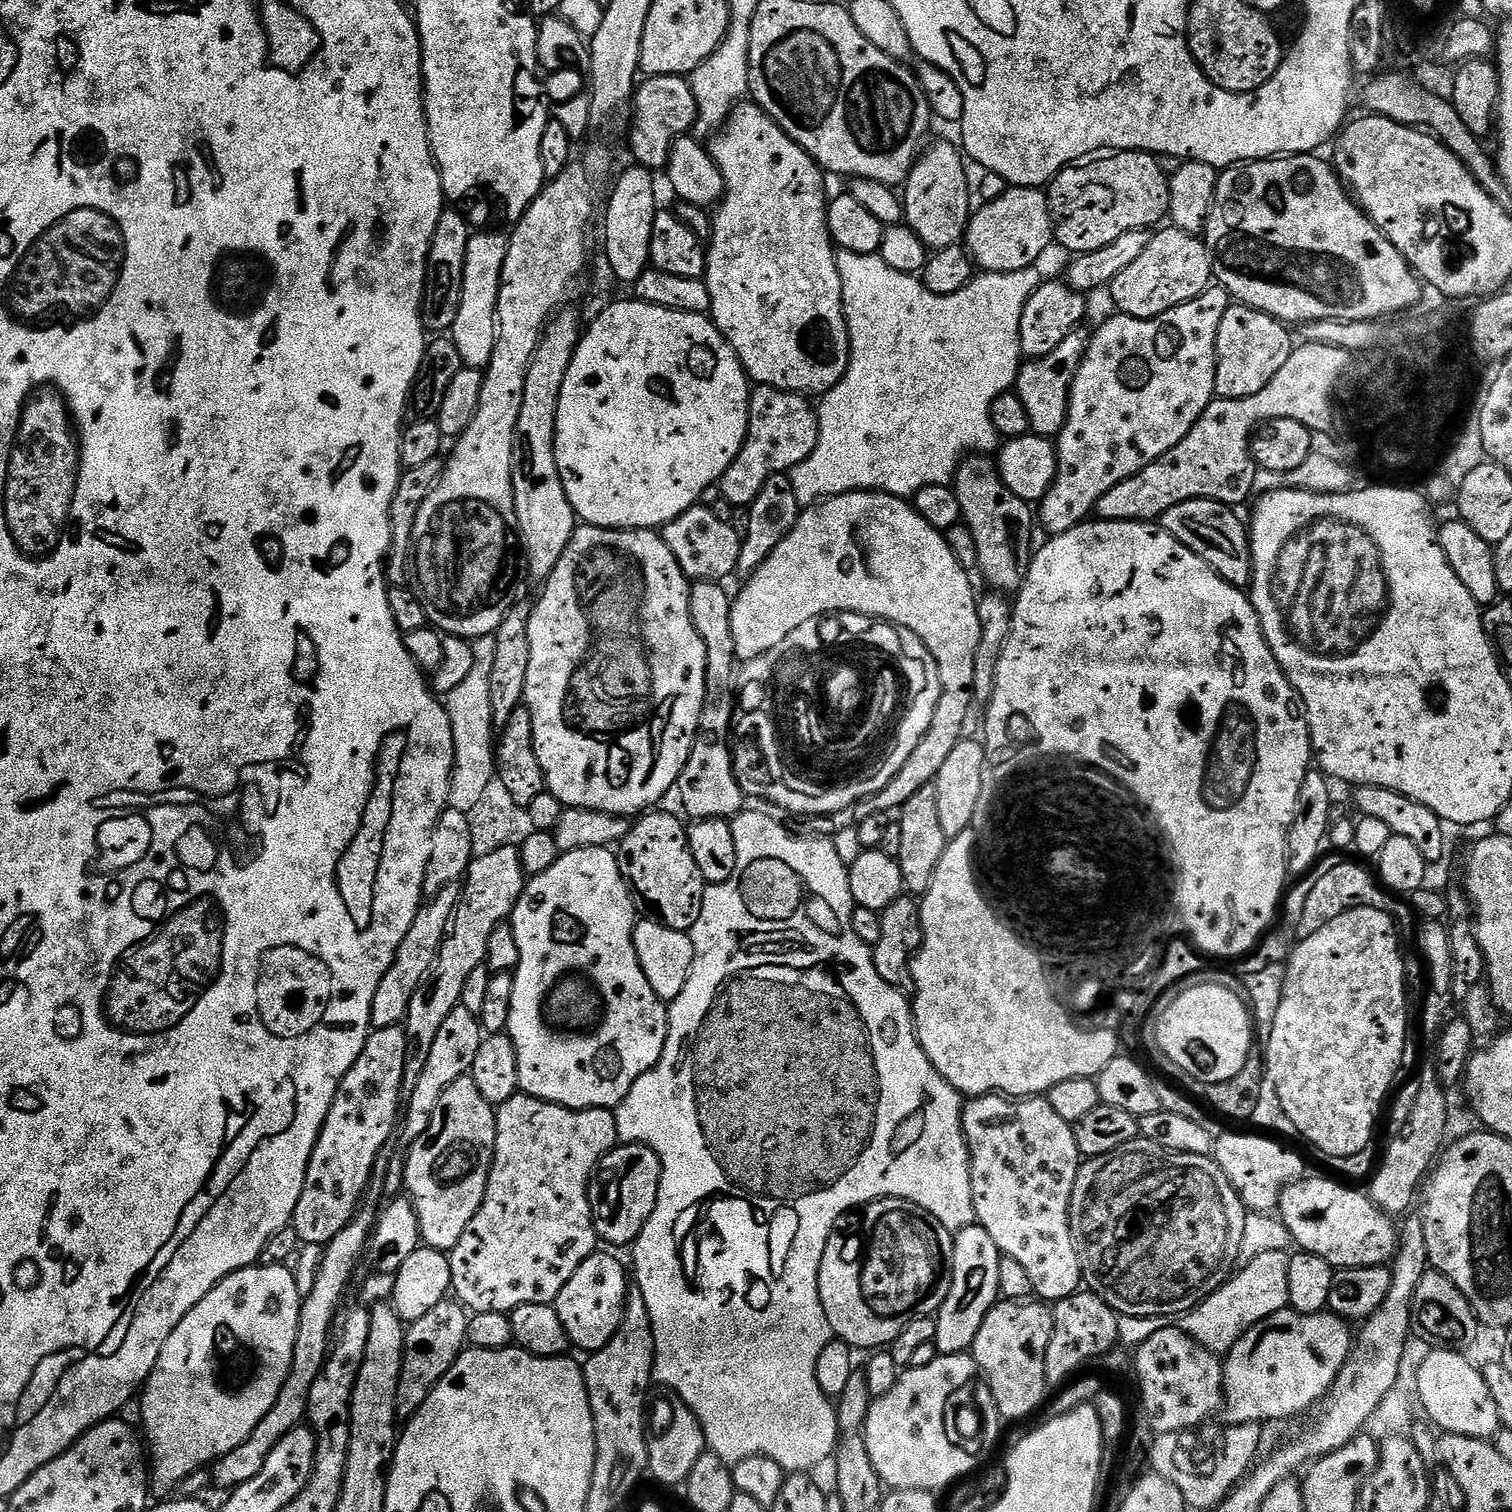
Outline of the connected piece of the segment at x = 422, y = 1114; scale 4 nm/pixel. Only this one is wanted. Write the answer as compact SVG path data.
M459 1004L457 1008L450 1010L449 1016L442 1021L442 1026L438 1030L434 1047L430 1049L430 1058L422 1070L422 1078L418 1078L418 1086L414 1086L414 1090L407 1093L406 1111L402 1116L405 1141L411 1142L426 1134L430 1118L434 1114L434 1106L438 1106L438 1098L446 1094L446 1086L454 1086L458 1078L471 1073L481 1039L482 1029L477 1016L470 1014L470 1010L466 1010L464 1004Z

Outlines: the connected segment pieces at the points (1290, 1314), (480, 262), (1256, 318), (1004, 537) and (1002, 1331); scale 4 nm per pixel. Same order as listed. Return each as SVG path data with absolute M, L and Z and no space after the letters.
M1285 1310L1258 1322L1245 1336L1238 1341L1235 1346L1223 1357L1224 1366L1224 1406L1222 1409L1223 1423L1229 1424L1258 1424L1263 1425L1264 1420L1288 1420L1291 1416L1300 1416L1307 1408L1312 1408L1316 1403L1323 1401L1332 1390L1332 1383L1338 1378L1338 1374L1344 1369L1344 1363L1352 1354L1354 1347L1354 1332L1351 1332L1349 1321L1343 1316L1337 1316L1331 1311L1315 1312L1309 1316L1304 1316L1301 1312Z
M477 231L466 246L466 266L460 291L458 318L454 318L450 338L458 346L460 362L466 368L485 369L496 345L496 307L502 283L502 266L508 253L508 236L500 232Z
M1233 303L1218 326L1216 343L1216 396L1222 400L1241 400L1250 394L1258 394L1286 366L1294 347L1292 336L1281 321L1250 308L1246 304Z
M972 454L961 460L956 467L954 487L962 523L974 534L974 546L978 546L978 572L992 587L989 589L1000 594L1019 593L1034 555L1034 512L1028 509L1029 501L1018 498L1004 485L997 461L988 454Z
M1001 1299L986 1314L970 1349L970 1354L980 1368L981 1377L988 1383L988 1389L992 1391L996 1409L1005 1421L1026 1419L1040 1403L1041 1405L1045 1403L1050 1392L1050 1385L1046 1378L1046 1346L1050 1346L1052 1313L1043 1303L1032 1303Z

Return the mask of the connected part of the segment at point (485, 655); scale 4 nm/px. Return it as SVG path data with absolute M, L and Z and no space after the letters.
M495 635L478 636L472 640L474 666L470 666L470 674L466 674L462 686L446 696L450 730L454 734L454 766L448 787L448 807L466 813L481 801L482 794L496 776L494 725L490 706L490 674L494 674L495 645Z

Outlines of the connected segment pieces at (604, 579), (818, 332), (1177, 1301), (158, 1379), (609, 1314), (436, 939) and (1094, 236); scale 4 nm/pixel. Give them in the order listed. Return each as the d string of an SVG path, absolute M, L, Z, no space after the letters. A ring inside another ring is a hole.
M580 526L570 538L562 558L558 558L558 566L554 566L543 585L544 593L541 594L540 601L532 604L532 617L528 623L530 670L526 670L526 690L522 704L530 710L530 718L534 722L534 754L538 754L538 766L542 766L547 791L562 801L565 808L585 808L611 816L632 818L659 805L656 803L671 788L673 791L677 787L700 725L708 669L706 646L690 618L689 587L688 577L684 575L682 566L678 566L674 554L670 554L670 546L666 546L659 531L646 528L617 530Z
M741 102L736 105L727 124L711 137L710 151L712 160L720 167L720 173L724 179L724 199L720 201L712 216L712 239L706 248L708 258L706 283L710 290L710 302L712 303L710 319L717 330L724 335L728 345L736 351L740 365L748 373L748 379L753 385L801 394L829 392L846 374L850 345L848 323L844 317L842 278L838 274L836 265L837 249L833 245L832 235L828 229L830 196L824 193L825 173L813 156L806 150L802 150L802 146L798 146L798 142L790 139L778 126L778 122L771 120L755 102Z
M1137 1138L1126 1142L1126 1146L1118 1146L1118 1150L1110 1150L1110 1154L1093 1156L1085 1159L1080 1165L1080 1173L1074 1182L1072 1201L1068 1211L1068 1221L1072 1231L1072 1241L1078 1254L1080 1275L1087 1291L1093 1292L1102 1302L1106 1302L1113 1312L1120 1316L1167 1316L1179 1317L1185 1312L1191 1312L1210 1294L1219 1290L1228 1277L1233 1275L1238 1258L1238 1246L1242 1246L1242 1229L1246 1227L1248 1212L1234 1186L1222 1174L1215 1159L1211 1155L1182 1154L1181 1152L1167 1152L1162 1146L1154 1146L1154 1142Z
M269 1264L267 1266L243 1268L234 1274L230 1274L220 1284L216 1284L214 1290L210 1290L210 1294L206 1294L206 1298L202 1298L202 1302L198 1302L198 1306L194 1306L194 1310L190 1310L190 1314L186 1314L186 1318L182 1318L182 1322L178 1322L174 1334L170 1334L170 1338L166 1338L166 1346L162 1346L162 1354L158 1354L158 1362L148 1376L148 1383L142 1389L144 1406L142 1428L143 1431L148 1431L146 1444L150 1449L150 1488L155 1495L156 1492L160 1495L157 1497L167 1497L171 1493L168 1491L175 1484L180 1484L187 1476L194 1475L203 1464L209 1463L208 1465L211 1465L221 1456L230 1454L230 1450L234 1450L242 1442L246 1442L250 1438L254 1426L258 1426L258 1422L262 1422L262 1418L266 1418L266 1414L274 1406L274 1402L286 1382L290 1362L294 1358L294 1338L298 1334L298 1314L300 1313L301 1299L298 1294L295 1275L283 1266Z
M597 1250L585 1258L582 1266L574 1270L570 1282L562 1286L554 1307L562 1326L566 1326L569 1345L581 1348L584 1354L602 1350L614 1338L624 1317L624 1304L628 1300L630 1276L624 1273L624 1264L616 1256Z
M459 883L447 884L437 896L431 897L421 907L419 914L414 918L414 926L406 930L406 938L402 938L402 946L398 946L390 970L386 970L382 982L378 982L378 990L374 994L374 1006L370 1010L373 1029L403 1025L404 1019L408 1017L410 998L414 998L420 985L428 979L432 965L436 962L436 956L456 914L456 903L460 900L461 891Z
M1113 151L1063 168L1046 188L1048 205L1052 208L1055 243L1060 243L1071 254L1083 254L1102 250L1102 246L1110 246L1110 242L1122 238L1122 234L1130 230L1148 230L1153 227L1151 224L1159 225L1159 220L1168 216L1170 206L1170 176L1167 171L1164 173L1160 169L1159 163L1161 161L1150 152Z

